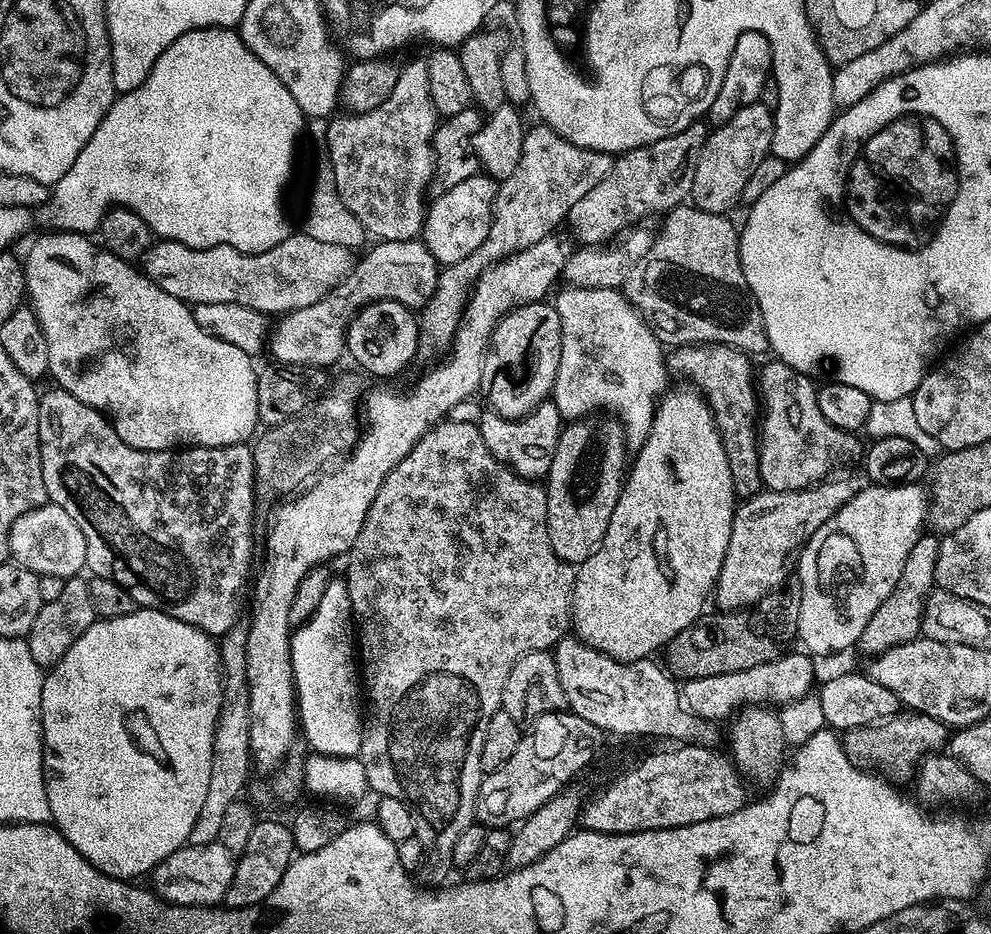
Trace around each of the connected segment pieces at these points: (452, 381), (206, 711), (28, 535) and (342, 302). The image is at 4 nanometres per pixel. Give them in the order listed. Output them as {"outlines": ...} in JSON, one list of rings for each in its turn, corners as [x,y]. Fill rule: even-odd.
{"outlines":[[[[553,234],[542,238],[534,242],[534,246],[526,246],[526,250],[518,250],[506,259],[491,264],[476,281],[468,302],[464,305],[464,316],[460,320],[456,337],[453,338],[446,352],[448,357],[441,364],[434,365],[417,382],[416,388],[410,389],[409,392],[395,392],[392,388],[380,388],[369,396],[367,393],[366,403],[362,408],[363,431],[359,433],[356,443],[352,445],[347,455],[335,465],[337,468],[333,472],[325,471],[319,478],[313,479],[299,494],[285,499],[288,501],[273,514],[272,525],[268,528],[268,541],[264,544],[264,565],[261,566],[257,576],[255,573],[254,587],[250,592],[252,621],[246,624],[250,746],[252,747],[252,762],[257,769],[279,768],[288,759],[288,753],[293,751],[295,744],[292,743],[295,742],[296,736],[298,740],[298,709],[296,690],[292,683],[292,637],[290,635],[294,628],[290,622],[290,606],[294,603],[294,590],[298,590],[298,582],[302,582],[302,578],[310,569],[328,562],[324,560],[332,560],[335,556],[343,557],[351,550],[354,546],[354,538],[358,538],[358,530],[362,530],[362,522],[366,522],[366,514],[382,482],[390,474],[390,470],[394,470],[394,466],[398,466],[398,462],[402,462],[402,458],[406,458],[406,454],[414,450],[416,443],[428,433],[430,428],[439,424],[451,413],[448,412],[451,408],[458,407],[463,400],[468,400],[472,395],[480,392],[484,355],[497,322],[520,304],[543,301],[547,297],[544,295],[548,291],[551,293],[557,287],[556,279],[559,281],[563,277],[564,267],[568,261],[568,255],[574,251],[574,244],[567,235],[566,237],[560,235]]],[[[137,607],[136,611],[122,618],[97,618],[90,630],[86,630],[86,634],[82,634],[82,638],[78,638],[78,642],[74,642],[66,654],[62,654],[62,662],[58,662],[45,675],[40,729],[44,732],[44,781],[46,798],[50,802],[51,823],[64,835],[66,842],[70,842],[70,846],[74,846],[82,858],[102,870],[102,874],[129,882],[140,878],[136,876],[147,877],[152,869],[170,858],[174,850],[188,844],[190,830],[194,830],[194,822],[198,822],[206,790],[210,790],[210,762],[216,726],[220,722],[220,707],[224,705],[225,680],[220,649],[213,637],[186,622],[178,622],[178,618],[170,618],[170,614],[159,612],[156,608],[142,607]]],[[[51,502],[17,518],[8,531],[8,551],[15,563],[35,572],[39,577],[78,576],[85,571],[88,562],[86,538],[82,538],[82,530],[78,530],[74,518],[70,518],[70,514],[62,510],[62,506]]],[[[423,239],[381,240],[373,245],[372,249],[369,247],[363,253],[365,256],[361,260],[359,257],[355,261],[352,273],[341,284],[334,286],[326,298],[318,298],[318,302],[302,306],[302,310],[285,312],[277,319],[280,320],[277,324],[275,321],[266,344],[275,363],[299,366],[301,369],[328,368],[340,355],[345,355],[348,328],[366,305],[389,300],[413,310],[426,307],[436,292],[442,268]]]]}

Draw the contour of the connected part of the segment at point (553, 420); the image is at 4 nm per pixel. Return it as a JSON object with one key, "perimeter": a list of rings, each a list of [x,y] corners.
{"perimeter":[[[551,402],[539,404],[529,416],[521,416],[519,420],[511,420],[505,416],[488,410],[478,420],[482,442],[510,470],[514,470],[522,478],[543,481],[547,477],[550,466],[554,462],[554,450],[558,446],[558,438],[562,431],[562,417],[558,406]]]}

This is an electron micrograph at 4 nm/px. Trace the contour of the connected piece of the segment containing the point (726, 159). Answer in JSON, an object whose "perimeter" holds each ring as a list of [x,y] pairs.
{"perimeter":[[[759,102],[738,110],[738,114],[726,123],[715,125],[702,146],[702,154],[698,154],[691,203],[710,214],[722,216],[731,213],[731,208],[741,203],[750,174],[754,174],[754,170],[758,170],[760,163],[773,151],[777,132],[773,109]]]}

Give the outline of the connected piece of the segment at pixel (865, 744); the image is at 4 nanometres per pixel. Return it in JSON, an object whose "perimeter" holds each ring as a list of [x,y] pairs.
{"perimeter":[[[911,710],[897,711],[891,720],[872,724],[869,728],[853,728],[843,737],[844,749],[852,764],[893,782],[911,781],[920,767],[920,761],[931,753],[941,751],[949,740],[949,725]]]}

